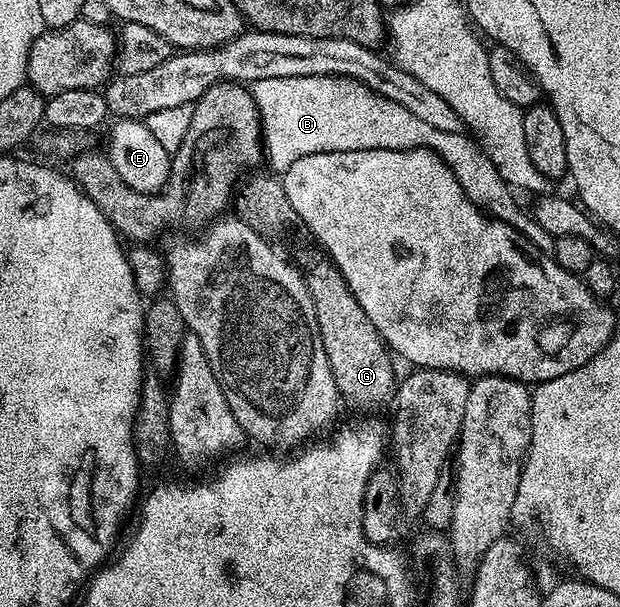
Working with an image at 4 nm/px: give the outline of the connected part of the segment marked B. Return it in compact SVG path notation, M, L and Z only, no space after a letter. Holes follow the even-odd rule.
M349 77L258 79L251 82L250 92L260 112L262 153L276 175L283 175L290 163L302 159L302 155L371 149L402 151L417 144L412 129L428 129L428 124L410 115L406 107L398 107L398 103ZM392 117L401 117L401 126Z

